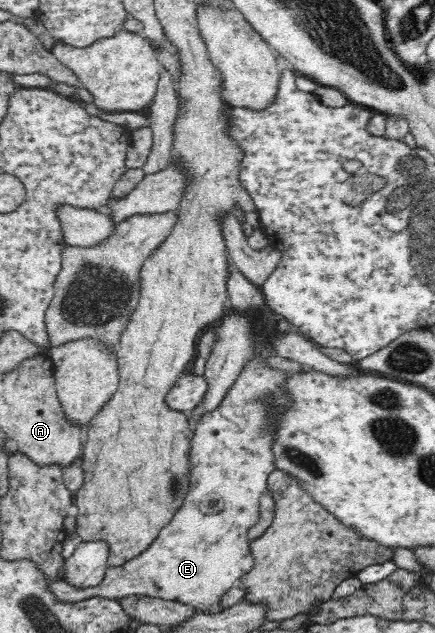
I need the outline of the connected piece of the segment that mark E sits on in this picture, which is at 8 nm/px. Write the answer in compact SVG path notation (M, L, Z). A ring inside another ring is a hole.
M259 342L259 356L251 361L246 367L245 370L236 378L236 382L233 382L233 386L228 390L226 397L222 400L218 409L214 410L210 414L206 414L200 422L196 423L193 430L193 436L190 441L190 474L189 477L189 487L188 492L186 493L185 499L183 500L182 506L175 512L175 515L172 517L172 520L160 531L160 534L155 538L155 541L142 553L137 554L134 558L131 558L129 561L126 561L122 566L116 566L114 568L107 568L106 576L104 580L100 582L98 586L92 586L92 588L76 588L75 586L70 586L64 580L50 581L47 584L47 589L50 591L50 594L56 598L58 603L74 603L86 600L94 595L100 595L100 597L111 598L111 600L118 600L120 597L127 597L128 595L146 595L154 598L161 598L168 601L177 601L184 605L189 605L192 608L199 608L198 612L206 613L217 613L218 611L224 610L220 607L220 597L224 592L229 588L236 585L239 578L243 577L249 570L252 570L254 559L249 547L249 542L251 539L248 538L247 532L248 529L258 520L259 517L259 500L263 496L264 492L267 491L267 480L271 473L276 470L274 465L274 455L271 451L271 446L273 442L273 436L276 432L277 426L273 423L273 418L269 414L270 404L275 404L273 408L284 408L288 406L288 395L282 393L283 380L288 376L286 372L280 370L270 370L265 367L262 363L262 359L265 359L269 356L276 355L276 352L271 348L268 343ZM273 394L269 400L273 400L272 403L264 405L264 400Z

